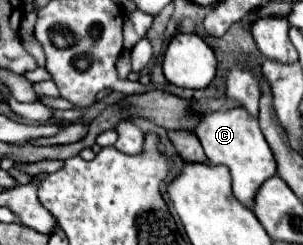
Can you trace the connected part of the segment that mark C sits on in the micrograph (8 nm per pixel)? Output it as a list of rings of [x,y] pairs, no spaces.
[[[233,108],[233,110],[225,110],[225,112],[211,112],[211,114],[205,114],[205,118],[199,122],[199,126],[195,128],[195,134],[201,140],[209,162],[223,164],[229,168],[231,178],[233,178],[235,198],[243,206],[251,208],[255,194],[263,186],[263,182],[277,174],[275,156],[273,156],[265,136],[259,130],[259,122],[241,108]]]

